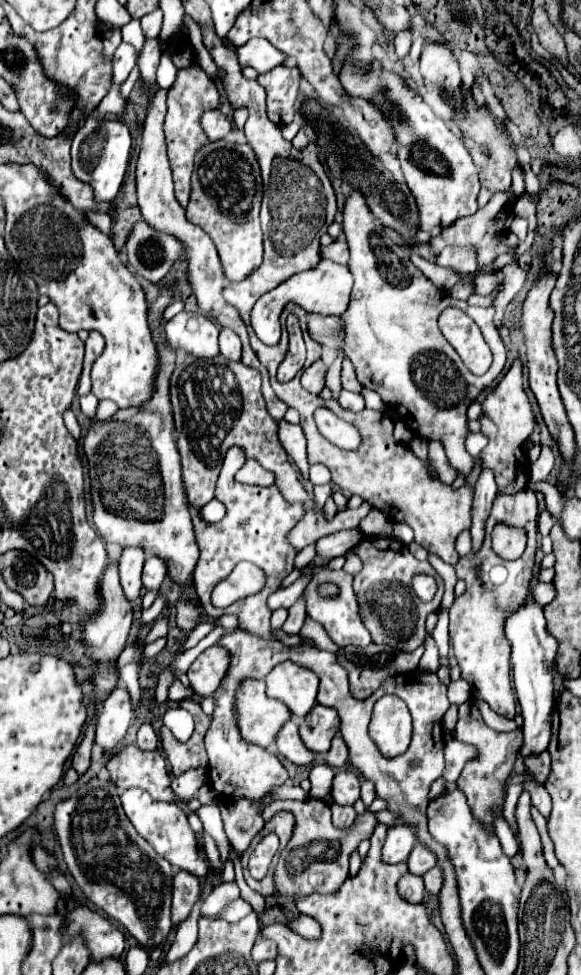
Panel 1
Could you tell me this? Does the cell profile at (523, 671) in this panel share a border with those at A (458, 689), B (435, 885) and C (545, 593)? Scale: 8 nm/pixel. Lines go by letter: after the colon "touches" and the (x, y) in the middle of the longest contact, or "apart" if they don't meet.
A: apart
B: apart
C: touches (537, 603)

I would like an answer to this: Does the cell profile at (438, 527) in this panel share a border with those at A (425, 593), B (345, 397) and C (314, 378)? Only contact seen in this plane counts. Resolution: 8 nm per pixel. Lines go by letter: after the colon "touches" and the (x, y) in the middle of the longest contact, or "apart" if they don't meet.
A: apart
B: touches (348, 409)
C: touches (304, 388)

